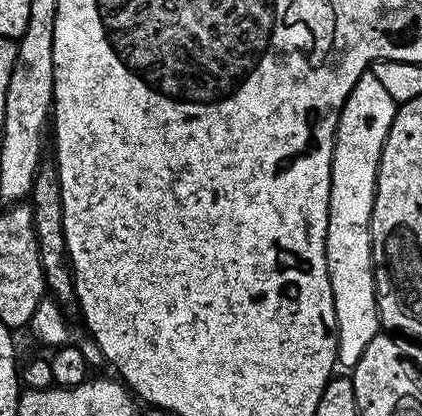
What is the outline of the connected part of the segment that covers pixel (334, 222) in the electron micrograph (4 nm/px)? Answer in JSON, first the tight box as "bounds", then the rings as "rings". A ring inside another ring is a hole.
{"bounds":[326,70,396,370],"rings":[[[373,70],[360,74],[356,86],[348,94],[338,119],[338,132],[334,136],[334,157],[330,167],[330,213],[326,231],[326,261],[328,274],[332,282],[332,294],[336,306],[338,323],[338,358],[337,363],[353,370],[360,362],[368,342],[380,334],[378,319],[378,293],[374,290],[374,265],[370,255],[370,219],[374,205],[374,191],[378,185],[378,167],[382,157],[382,147],[388,138],[388,130],[394,121],[396,102],[388,90],[384,90],[380,78]]]}

